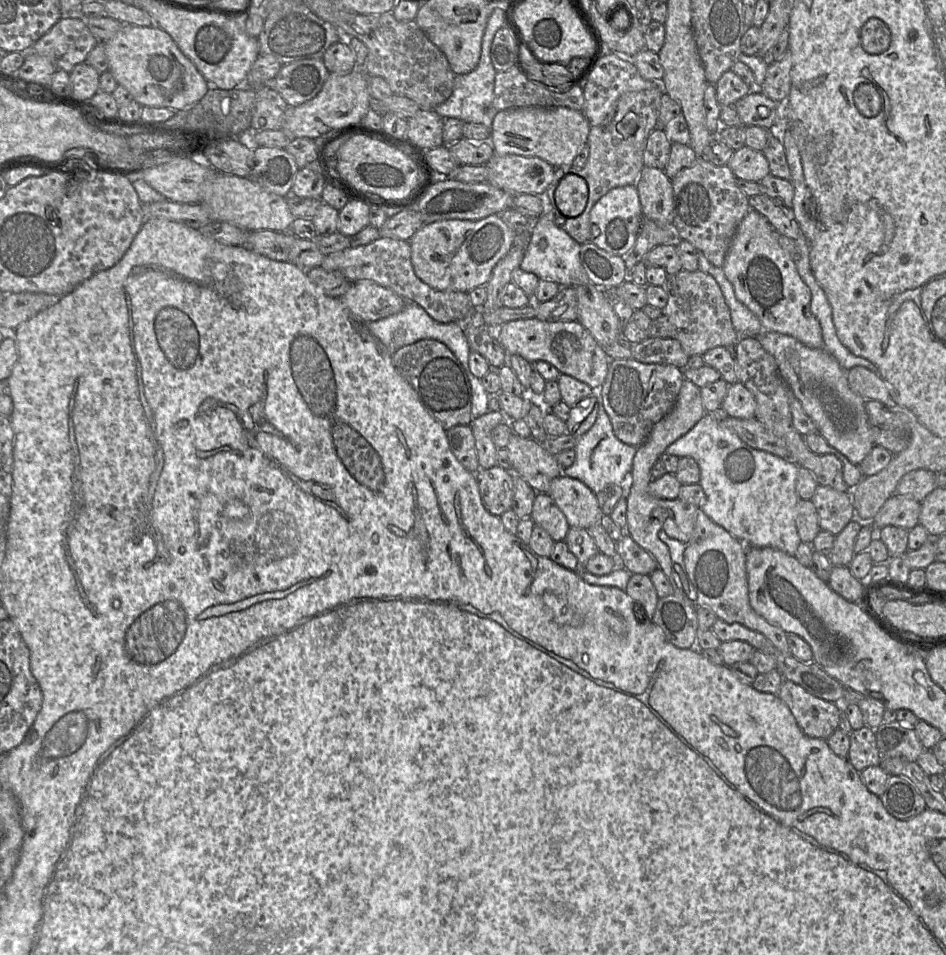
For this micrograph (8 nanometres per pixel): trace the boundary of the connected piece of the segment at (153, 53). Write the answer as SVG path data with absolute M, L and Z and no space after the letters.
M124 26L104 42L108 70L118 85L126 88L141 106L166 107L176 111L197 103L210 88L195 65L179 50L172 37L158 26Z

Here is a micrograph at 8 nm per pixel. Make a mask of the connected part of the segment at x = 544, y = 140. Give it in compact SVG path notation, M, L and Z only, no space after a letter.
M518 107L498 111L492 122L491 144L497 155L539 157L552 166L570 166L587 144L591 125L582 111L568 107Z

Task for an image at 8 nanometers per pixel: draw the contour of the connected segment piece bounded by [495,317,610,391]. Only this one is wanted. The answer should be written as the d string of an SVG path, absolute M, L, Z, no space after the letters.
M536 317L513 320L501 325L495 334L508 355L520 355L530 363L546 361L561 374L588 384L594 391L598 391L606 379L610 359L603 347L577 320L549 322Z

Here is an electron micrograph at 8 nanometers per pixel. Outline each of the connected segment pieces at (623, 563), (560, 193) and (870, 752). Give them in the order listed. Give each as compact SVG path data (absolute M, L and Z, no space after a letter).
M624 533L623 536L616 541L616 551L619 565L631 574L650 575L658 568L657 561L650 553L640 547L627 533Z
M576 174L564 176L555 191L556 205L565 217L577 217L585 209L588 201L588 185L584 178Z
M865 725L858 730L853 730L849 735L850 748L847 759L858 772L881 764L876 736L872 728Z

